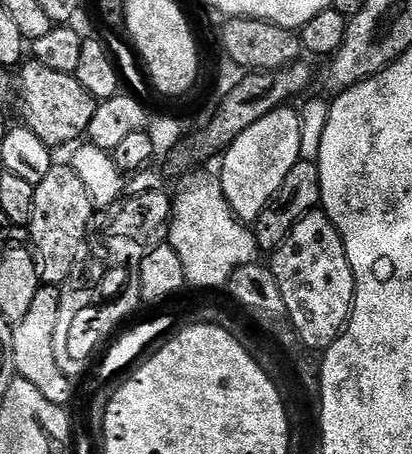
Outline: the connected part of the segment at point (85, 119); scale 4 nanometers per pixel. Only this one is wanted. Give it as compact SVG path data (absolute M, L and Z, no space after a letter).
M26 60L21 63L16 74L16 98L21 121L26 129L33 132L45 146L57 148L69 142L77 143L78 137L85 135L92 124L96 100L78 82L73 74L56 72L39 62Z

